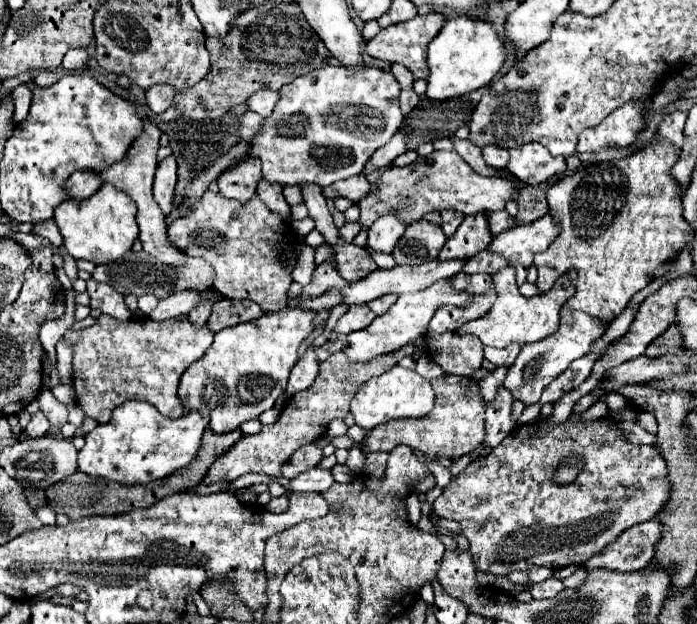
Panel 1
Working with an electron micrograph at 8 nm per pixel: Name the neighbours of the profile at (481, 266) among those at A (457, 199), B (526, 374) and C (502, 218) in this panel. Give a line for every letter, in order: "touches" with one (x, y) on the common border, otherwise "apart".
A: apart
B: apart
C: apart

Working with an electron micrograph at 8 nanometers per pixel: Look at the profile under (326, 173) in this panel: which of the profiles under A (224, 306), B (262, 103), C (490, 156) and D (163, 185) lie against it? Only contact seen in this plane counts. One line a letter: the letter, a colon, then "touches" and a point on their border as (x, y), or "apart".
A: apart
B: touches (275, 105)
C: apart
D: apart

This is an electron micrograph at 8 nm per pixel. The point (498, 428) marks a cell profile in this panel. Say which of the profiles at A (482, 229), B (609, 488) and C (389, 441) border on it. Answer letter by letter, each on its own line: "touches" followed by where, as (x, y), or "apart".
A: apart
B: touches (503, 439)
C: touches (484, 423)

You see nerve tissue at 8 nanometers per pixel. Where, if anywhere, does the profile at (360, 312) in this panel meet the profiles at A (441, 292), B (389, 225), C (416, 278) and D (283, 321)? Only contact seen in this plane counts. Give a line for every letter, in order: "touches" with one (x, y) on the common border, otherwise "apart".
A: touches (362, 328)
B: apart
C: touches (357, 304)
D: apart

